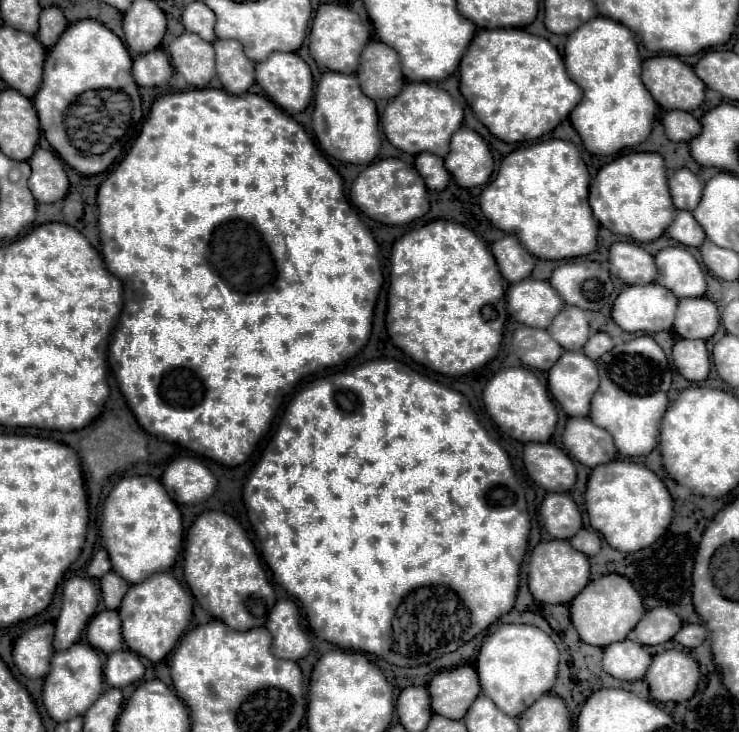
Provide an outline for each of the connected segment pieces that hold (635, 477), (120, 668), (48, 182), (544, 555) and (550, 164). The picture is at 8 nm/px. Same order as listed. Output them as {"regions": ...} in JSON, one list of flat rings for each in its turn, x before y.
{"regions":[[[615,459,593,469,585,491,585,507,591,527,597,529,613,549,623,553,641,551,655,543,673,519,673,497,665,483,645,465,627,459]],[[117,651,115,655,109,655,107,665,105,665,105,681,109,687,125,687,131,685,135,681,139,681,145,673,143,663,139,661,139,657,129,651]],[[37,147,35,155,29,159,29,165,33,169,29,177,29,189,37,203,55,203,65,197,69,179,61,159,53,151]],[[543,541,539,543,529,561,529,589,541,603,571,603,571,599,583,591,589,583,589,559,581,551,575,551,569,541]],[[551,139,539,141,527,147,518,148,509,153,495,175,495,179,483,189,479,197,479,205,483,215,501,231,519,235,519,241,531,251,531,255,539,259,573,259,581,255,589,255,597,247,597,231,599,223,593,217,593,211,587,203,587,187,589,187,589,171,581,159,579,149,571,141]]]}

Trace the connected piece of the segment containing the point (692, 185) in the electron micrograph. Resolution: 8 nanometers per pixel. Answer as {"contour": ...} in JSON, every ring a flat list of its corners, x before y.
{"contour":[[677,169,669,179,669,191,677,209,693,211,699,203,699,195,703,191,703,183,689,169]]}

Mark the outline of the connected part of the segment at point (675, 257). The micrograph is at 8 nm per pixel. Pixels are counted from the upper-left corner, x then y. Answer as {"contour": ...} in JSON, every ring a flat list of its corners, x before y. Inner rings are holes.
{"contour":[[665,247,655,255,655,283,667,287,677,297,703,297,705,271,685,247]]}

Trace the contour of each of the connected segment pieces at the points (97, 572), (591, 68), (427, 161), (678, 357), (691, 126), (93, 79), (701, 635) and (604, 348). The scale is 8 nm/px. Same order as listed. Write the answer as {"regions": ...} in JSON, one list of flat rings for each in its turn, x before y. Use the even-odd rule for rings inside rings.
{"regions":[[[99,549,99,551,93,555,93,559,91,559,89,567,87,567,87,573,89,573,89,577,93,577,93,579,101,579,107,571,111,571,109,555,107,555,105,549]],[[595,17,581,27,577,27,565,43,565,67,569,77,583,89,583,99,581,103,571,111,571,125,579,133,583,147,595,155,613,155,619,153,621,149,635,147,643,143,653,127,653,119,657,113,657,103,651,97,651,93,643,87,641,81,641,57,639,49,635,43,633,33,621,25,615,23,607,17]],[[421,153,415,159,415,169,425,179,425,185,433,191,443,191,449,183,449,171,443,165,443,159,433,153]],[[679,339,673,345,673,363,679,369,679,373,689,381,705,381,711,371,709,353,705,341,701,339]],[[667,111,663,115,663,125,671,141,691,141,701,131,701,123,687,111]],[[95,19,69,25,59,43,49,49,43,83,33,103,47,141,81,175,105,171,141,131,141,95,131,75,129,51,111,29]],[[683,625,681,631,673,637,673,641,681,643,687,649,699,647,707,637,707,629,703,625]],[[599,331,599,333,593,333,591,337,589,337,589,341,587,341,587,345,585,345,585,353,591,357,591,359,599,359,601,355,605,355,607,351,611,351,611,347,613,347,613,339,607,335,607,333,603,333,603,331]]]}

